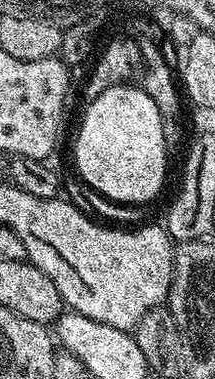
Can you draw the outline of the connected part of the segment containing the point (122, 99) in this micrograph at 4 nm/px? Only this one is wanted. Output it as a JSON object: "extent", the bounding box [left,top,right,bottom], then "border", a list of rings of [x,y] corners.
{"extent":[75,85,169,204],"border":[[[138,85],[114,86],[86,107],[75,138],[78,177],[115,202],[140,204],[155,198],[167,178],[169,155],[157,104]]]}

